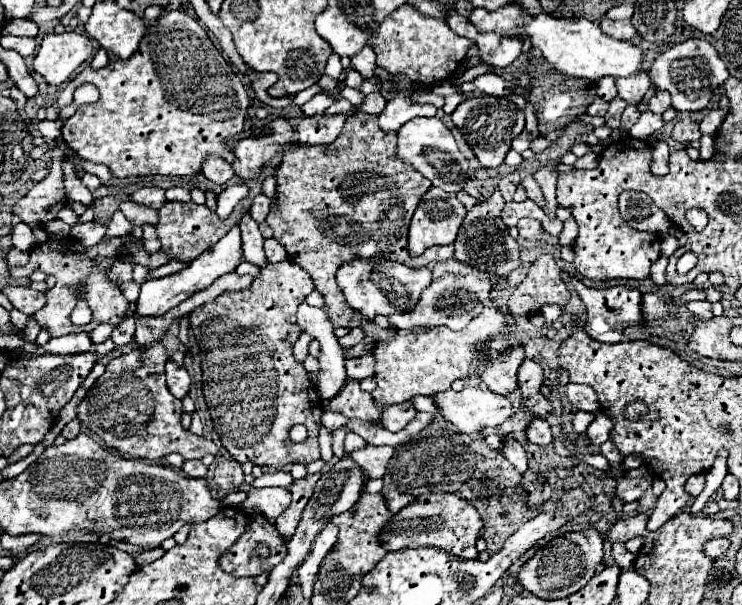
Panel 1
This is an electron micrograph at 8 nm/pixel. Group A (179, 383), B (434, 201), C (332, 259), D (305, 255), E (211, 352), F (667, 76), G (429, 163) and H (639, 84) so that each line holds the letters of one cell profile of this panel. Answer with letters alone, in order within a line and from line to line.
A
B
C D
E
F
G
H

